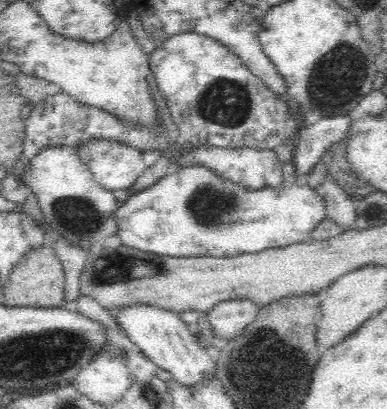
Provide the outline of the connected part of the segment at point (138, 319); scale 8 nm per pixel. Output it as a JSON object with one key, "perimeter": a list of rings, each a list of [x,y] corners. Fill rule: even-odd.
{"perimeter":[[[130,305],[122,309],[114,309],[113,313],[130,341],[160,369],[168,371],[176,383],[190,387],[200,381],[216,378],[214,377],[215,353],[204,348],[196,337],[194,327],[182,321],[179,313],[160,309],[154,305]]]}

